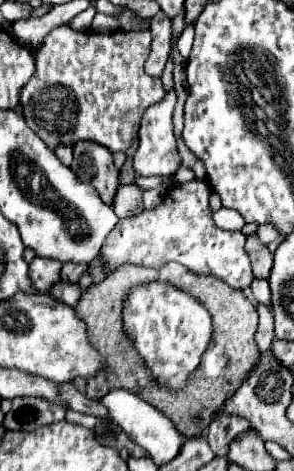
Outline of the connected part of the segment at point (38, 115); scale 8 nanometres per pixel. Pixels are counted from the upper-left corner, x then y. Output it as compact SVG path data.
M59 25L51 29L33 51L35 73L33 73L33 79L29 79L29 83L21 89L21 95L19 95L19 103L23 107L23 117L27 125L51 149L57 149L59 145L73 147L77 143L77 137L85 137L87 141L105 145L113 153L127 151L131 139L137 133L143 111L165 97L161 79L149 77L143 71L145 59L149 57L149 47L151 47L149 31L145 33L125 33L125 31L95 33L91 29L77 31L69 25Z

